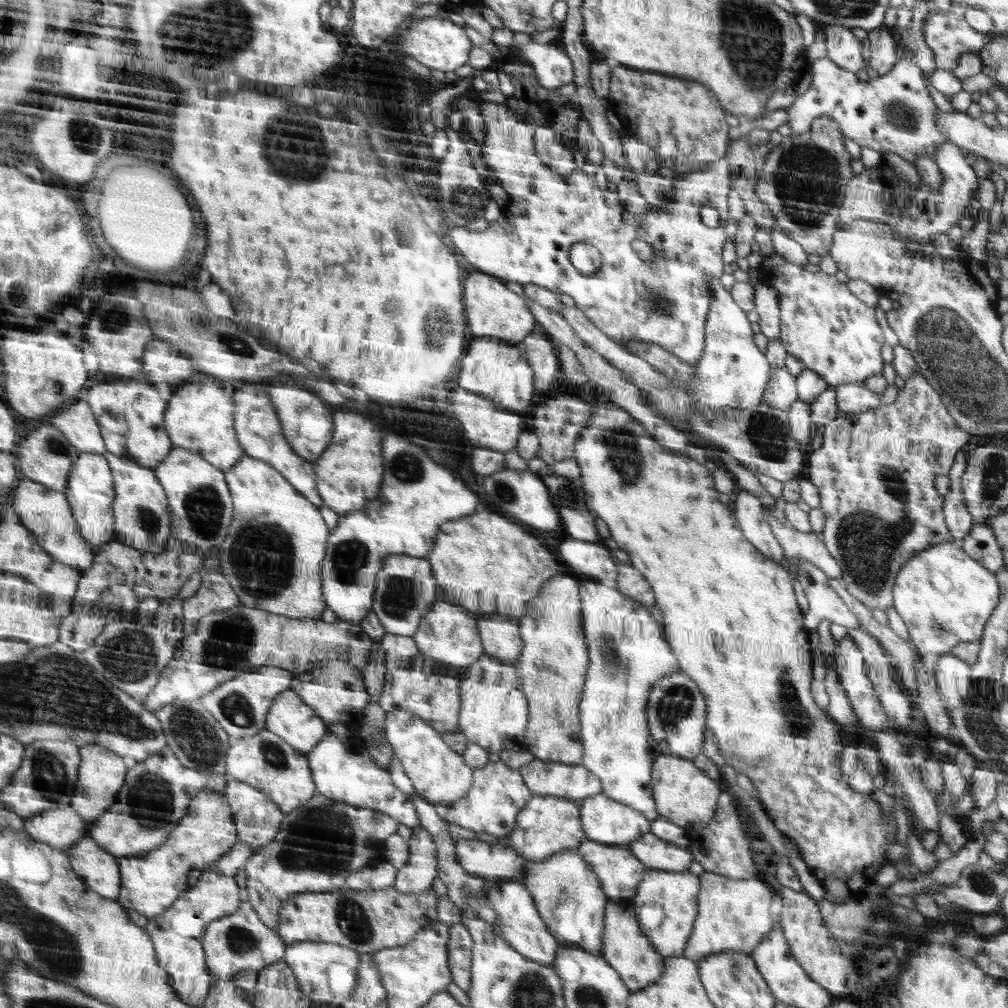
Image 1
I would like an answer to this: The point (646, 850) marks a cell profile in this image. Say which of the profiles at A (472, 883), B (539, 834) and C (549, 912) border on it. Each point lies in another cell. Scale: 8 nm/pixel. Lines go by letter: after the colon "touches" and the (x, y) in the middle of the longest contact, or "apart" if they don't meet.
A: apart
B: apart
C: apart

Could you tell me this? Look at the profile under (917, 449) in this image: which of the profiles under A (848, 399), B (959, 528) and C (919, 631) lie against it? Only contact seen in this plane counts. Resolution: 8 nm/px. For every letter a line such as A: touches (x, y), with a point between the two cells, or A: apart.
A: touches (859, 411)
B: touches (946, 521)
C: touches (910, 559)

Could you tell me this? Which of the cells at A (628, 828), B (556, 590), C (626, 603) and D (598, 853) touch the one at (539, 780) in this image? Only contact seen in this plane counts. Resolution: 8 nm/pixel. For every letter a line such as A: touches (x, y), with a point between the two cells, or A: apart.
A: touches (591, 796)
B: touches (558, 761)
C: touches (594, 774)
D: apart

